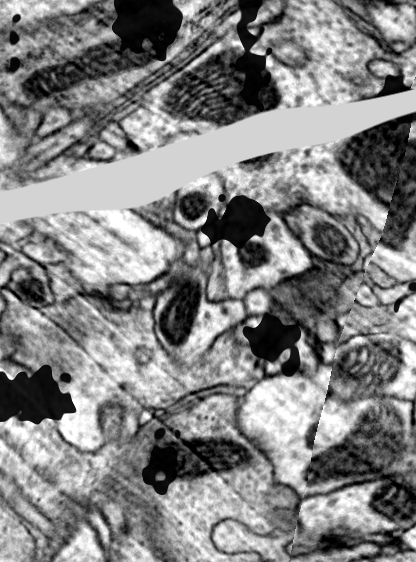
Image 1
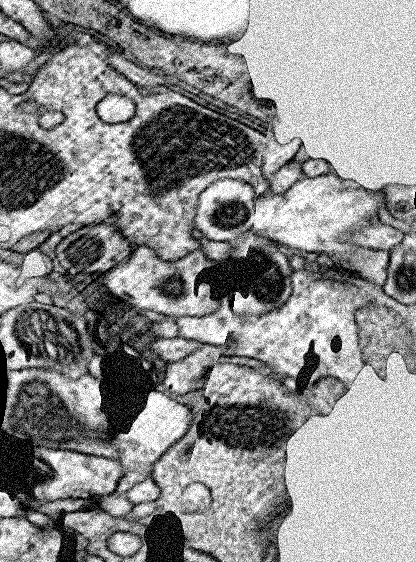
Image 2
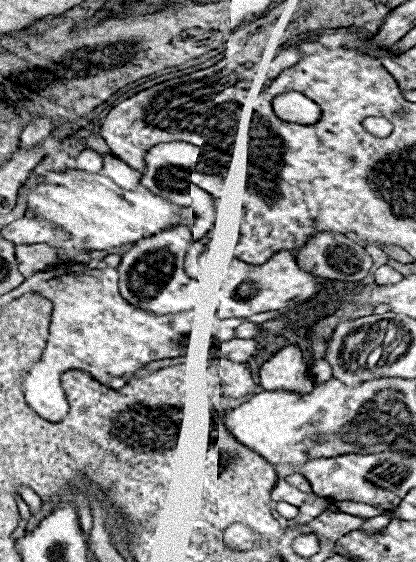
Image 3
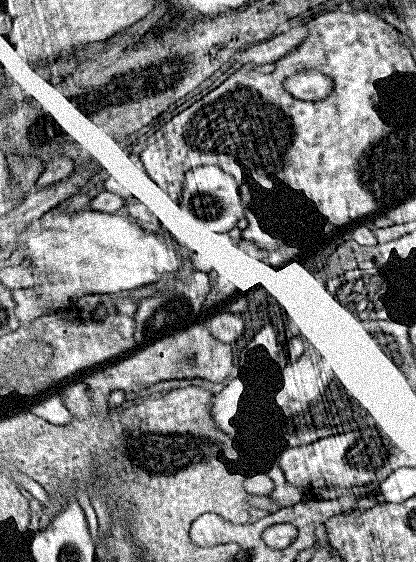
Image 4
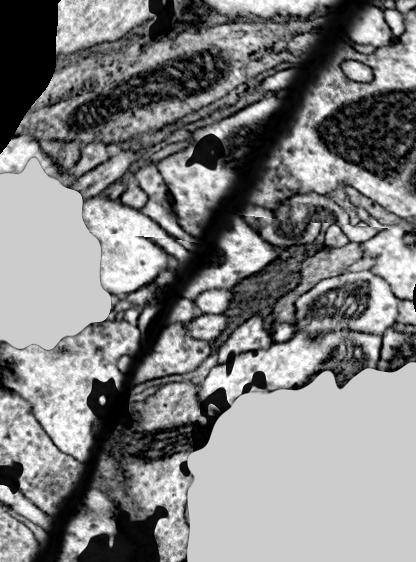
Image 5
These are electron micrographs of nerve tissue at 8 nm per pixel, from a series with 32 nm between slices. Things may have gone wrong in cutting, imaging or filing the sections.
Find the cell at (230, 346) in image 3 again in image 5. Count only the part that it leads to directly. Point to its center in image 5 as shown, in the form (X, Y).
(205, 329)

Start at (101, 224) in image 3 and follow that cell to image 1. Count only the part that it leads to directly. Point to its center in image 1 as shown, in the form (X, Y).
(107, 242)

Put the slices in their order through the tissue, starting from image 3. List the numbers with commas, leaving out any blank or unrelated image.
3, 2, 4, 1, 5

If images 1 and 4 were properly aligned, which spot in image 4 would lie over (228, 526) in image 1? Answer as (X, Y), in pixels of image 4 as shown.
(207, 521)

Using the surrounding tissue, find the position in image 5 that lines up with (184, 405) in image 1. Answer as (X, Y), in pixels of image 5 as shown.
(138, 392)

